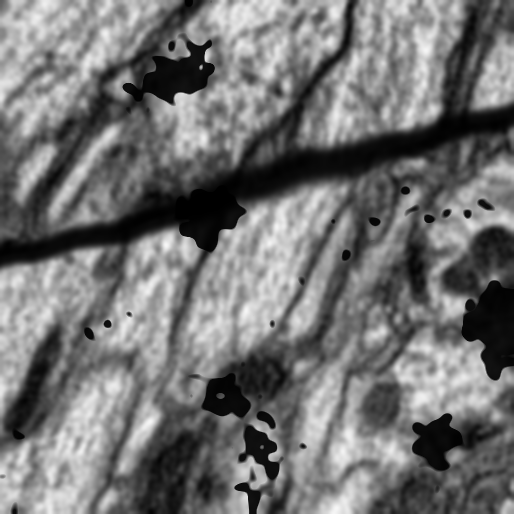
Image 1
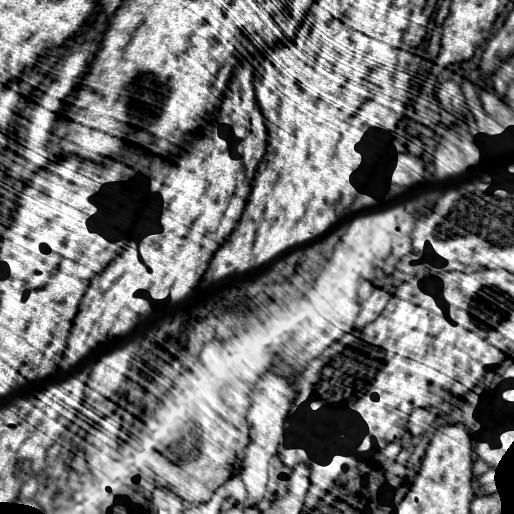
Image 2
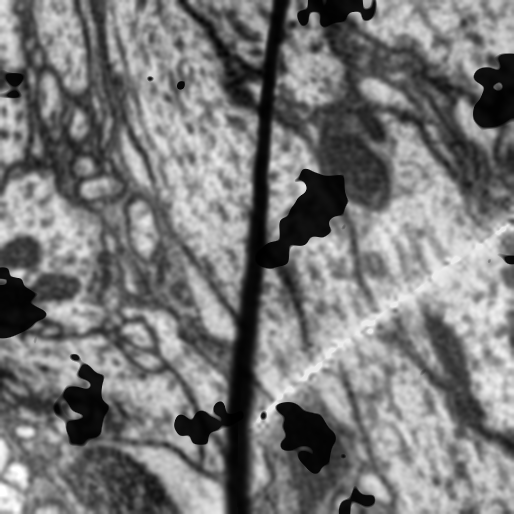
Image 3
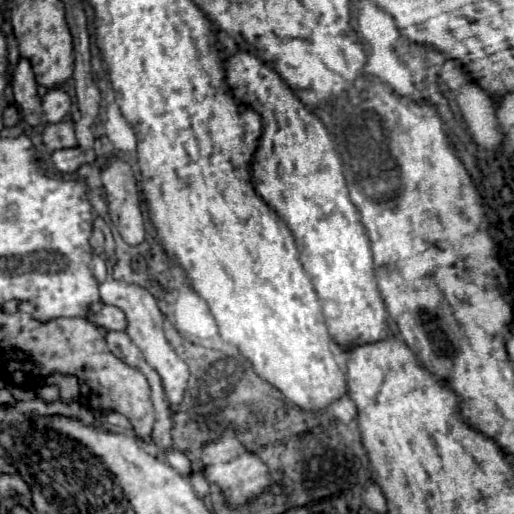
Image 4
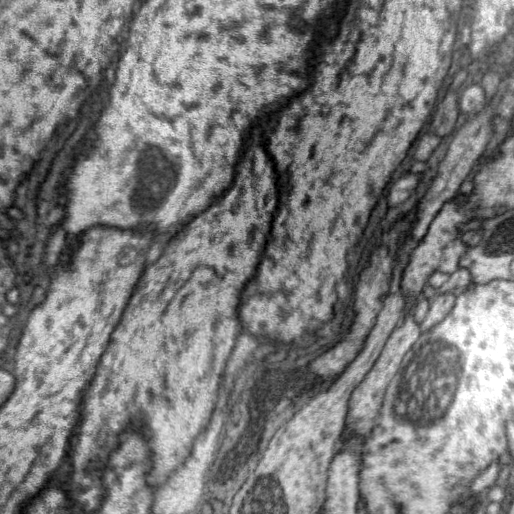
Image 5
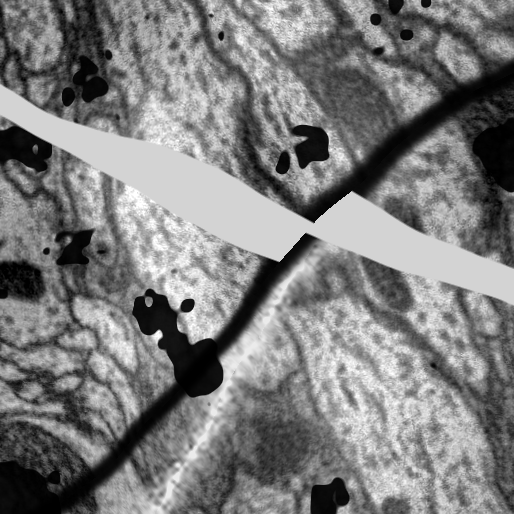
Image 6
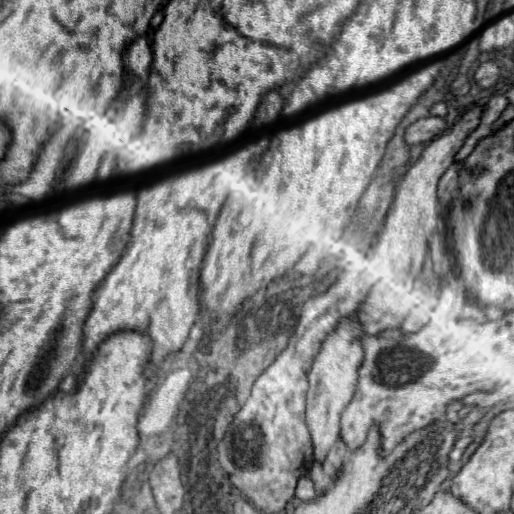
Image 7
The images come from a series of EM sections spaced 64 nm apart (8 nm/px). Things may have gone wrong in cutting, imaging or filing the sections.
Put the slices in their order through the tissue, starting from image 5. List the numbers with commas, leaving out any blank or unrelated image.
5, 2, 7, 1, 3, 4, 6

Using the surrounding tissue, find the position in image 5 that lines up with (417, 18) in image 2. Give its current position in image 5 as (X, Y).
(443, 27)

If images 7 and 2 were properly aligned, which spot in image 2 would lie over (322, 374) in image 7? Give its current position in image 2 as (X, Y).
(267, 383)

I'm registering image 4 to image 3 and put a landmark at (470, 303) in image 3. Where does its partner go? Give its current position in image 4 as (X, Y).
(468, 317)

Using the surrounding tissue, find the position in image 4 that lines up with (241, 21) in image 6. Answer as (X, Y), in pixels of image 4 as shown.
(258, 68)

